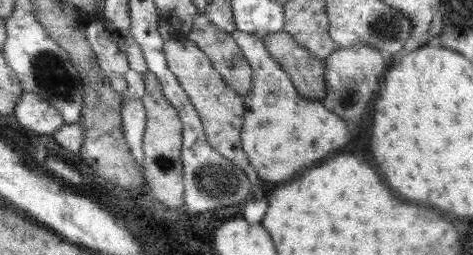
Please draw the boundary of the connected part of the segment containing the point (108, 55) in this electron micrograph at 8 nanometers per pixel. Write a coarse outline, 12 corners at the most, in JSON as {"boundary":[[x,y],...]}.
{"boundary":[[110,19],[87,37],[112,86],[126,93],[128,40]]}

